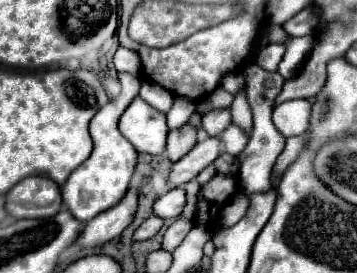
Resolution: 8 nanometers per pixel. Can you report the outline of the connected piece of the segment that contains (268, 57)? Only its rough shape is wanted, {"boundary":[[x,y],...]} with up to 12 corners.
{"boundary":[[270,43],[260,51],[256,63],[276,72],[284,47]]}

